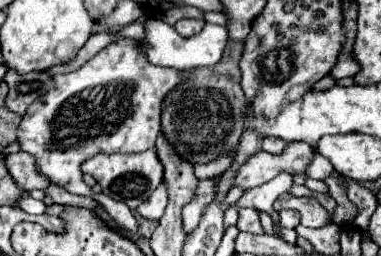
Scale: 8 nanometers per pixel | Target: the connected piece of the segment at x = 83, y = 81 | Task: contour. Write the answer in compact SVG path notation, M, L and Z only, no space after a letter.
M125 38L109 44L79 70L57 74L53 86L29 104L17 130L17 144L21 152L35 156L39 174L51 184L95 200L121 228L133 232L137 230L133 212L107 194L95 194L91 186L85 186L81 164L95 152L143 152L153 148L161 130L161 102L177 86L179 78L179 70L151 66L139 54L135 40Z

